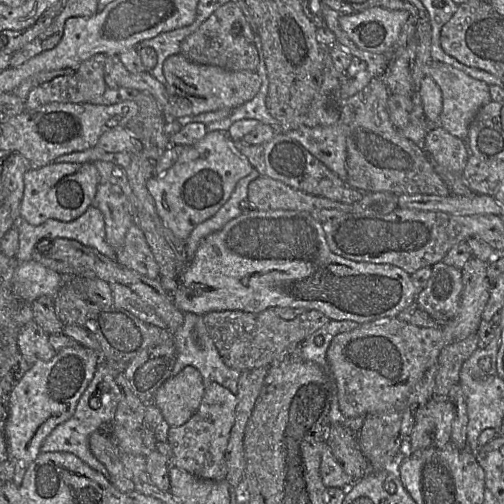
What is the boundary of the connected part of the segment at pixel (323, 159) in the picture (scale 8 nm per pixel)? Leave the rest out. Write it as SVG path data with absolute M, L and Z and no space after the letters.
M303 125L285 134L298 142L339 178L347 180L346 126L308 127Z

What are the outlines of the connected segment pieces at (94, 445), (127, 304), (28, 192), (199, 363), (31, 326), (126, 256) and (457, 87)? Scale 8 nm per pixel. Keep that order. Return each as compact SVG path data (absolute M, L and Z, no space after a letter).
M96 431L89 437L89 447L95 458L107 469L111 483L121 492L134 491L133 482L124 477L124 467L120 460L120 449Z
M112 283L110 287L113 306L127 310L145 323L166 329L165 323L155 311L130 288L120 283Z
M50 163L39 168L28 168L23 175L24 191L19 207L19 217L31 225L47 219L63 222L81 216L96 195L99 173L93 163Z
M192 312L184 313L184 315L184 323L172 334L176 347L176 362L171 377L178 374L186 366L192 366L198 369L201 373L205 388L207 388L212 382L217 382L237 396L238 381L241 372L228 367L224 363L217 347L207 331L203 315L198 315Z
M34 320L21 328L17 344L22 357L30 365L49 361L57 353L49 343L49 335Z
M136 222L128 229L124 244L115 253L114 259L122 266L144 276L152 279L159 278L159 265Z
M433 60L423 66L423 73L425 77L431 77L442 91L443 108L438 125L464 141L468 137L469 125L476 113L482 106L492 101L489 86L440 61Z

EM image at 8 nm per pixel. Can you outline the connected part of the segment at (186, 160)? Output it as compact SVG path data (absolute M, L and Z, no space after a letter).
M215 131L193 145L177 147L176 163L163 175L147 182L156 210L163 223L175 236L186 241L192 230L211 218L227 203L238 183L254 167L239 155L227 133Z

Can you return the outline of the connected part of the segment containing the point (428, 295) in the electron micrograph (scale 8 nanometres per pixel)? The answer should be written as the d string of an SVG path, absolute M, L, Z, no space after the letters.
M440 261L432 266L427 286L416 303L438 322L445 323L457 314L463 290L462 270Z

